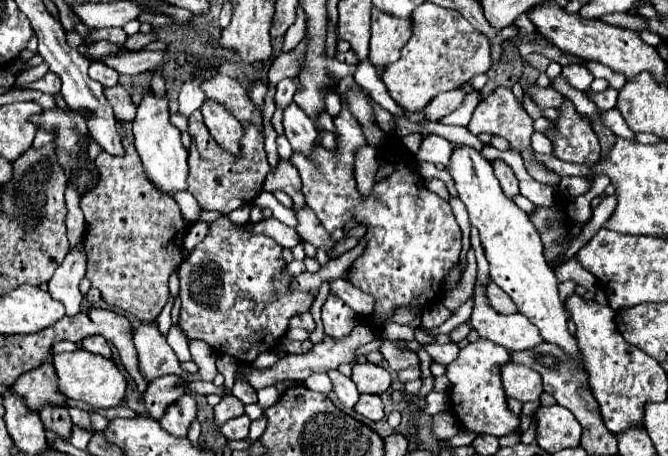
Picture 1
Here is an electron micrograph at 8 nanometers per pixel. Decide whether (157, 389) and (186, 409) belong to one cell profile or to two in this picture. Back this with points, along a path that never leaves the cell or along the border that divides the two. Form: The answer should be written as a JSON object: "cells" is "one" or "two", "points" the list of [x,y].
{"cells":"two","points":[[159,421],[161,416],[167,411],[167,408],[175,400],[186,394]]}

